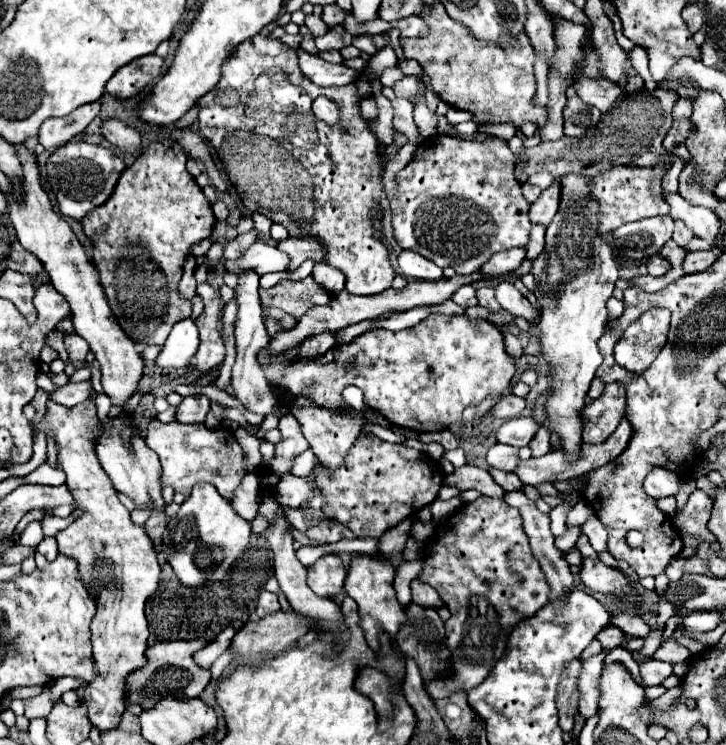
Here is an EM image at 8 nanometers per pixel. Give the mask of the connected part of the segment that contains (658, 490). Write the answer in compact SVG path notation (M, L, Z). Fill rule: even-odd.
M651 470L645 478L645 492L651 498L661 498L661 496L675 496L679 490L679 478L677 474L671 474L671 470Z

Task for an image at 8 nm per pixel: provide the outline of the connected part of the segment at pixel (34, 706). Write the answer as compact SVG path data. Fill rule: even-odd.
M49 686L43 690L43 694L39 694L35 698L29 698L29 700L23 700L23 704L25 704L25 716L29 720L45 718L51 712L51 708L53 708L51 696L49 696Z

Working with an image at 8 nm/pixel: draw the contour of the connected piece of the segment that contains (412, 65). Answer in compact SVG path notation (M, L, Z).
M398 60L397 67L405 74L405 76L415 76L423 82L423 70L415 60Z

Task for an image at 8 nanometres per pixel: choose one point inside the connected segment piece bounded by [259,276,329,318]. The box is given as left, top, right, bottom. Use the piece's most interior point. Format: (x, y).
(296, 298)

